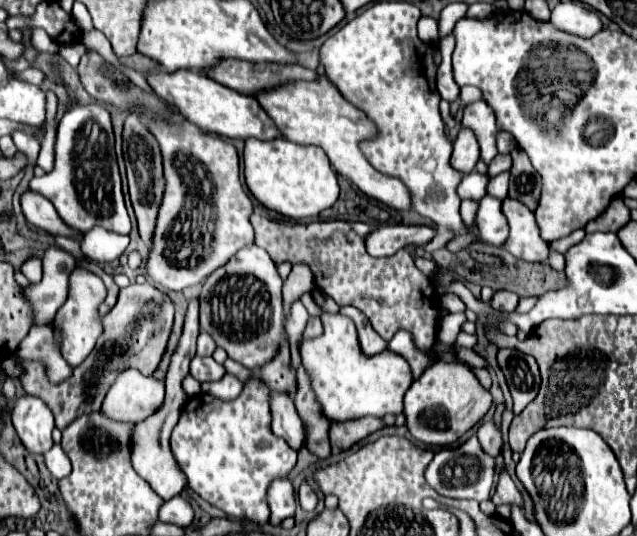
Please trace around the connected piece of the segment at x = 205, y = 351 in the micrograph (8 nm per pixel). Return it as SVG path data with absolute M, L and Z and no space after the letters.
M200 331L200 337L198 337L198 355L212 355L214 353L214 341L212 341L212 337L210 335L204 335L202 331Z

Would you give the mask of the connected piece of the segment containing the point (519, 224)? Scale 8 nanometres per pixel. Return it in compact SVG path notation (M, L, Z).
M504 199L502 211L510 223L510 237L504 243L504 249L524 261L546 261L548 243L540 239L534 213L516 199Z

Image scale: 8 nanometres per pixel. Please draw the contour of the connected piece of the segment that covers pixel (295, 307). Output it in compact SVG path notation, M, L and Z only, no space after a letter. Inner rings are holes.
M294 301L292 307L290 307L288 321L286 321L286 333L288 333L288 337L290 337L291 359L295 369L297 369L301 363L297 341L300 339L304 327L306 327L308 317L310 317L310 315L308 315L306 307L304 307L300 301Z

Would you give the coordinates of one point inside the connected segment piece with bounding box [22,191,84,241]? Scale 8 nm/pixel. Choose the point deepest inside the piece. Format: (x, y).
(39, 211)

